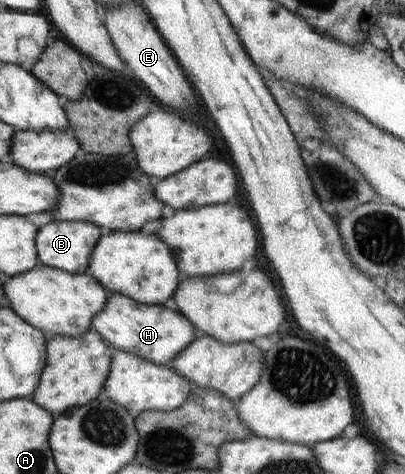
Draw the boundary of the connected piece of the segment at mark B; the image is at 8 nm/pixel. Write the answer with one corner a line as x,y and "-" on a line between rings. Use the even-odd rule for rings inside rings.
53,220
38,228
39,265
52,266
71,274
89,272
90,254
104,231
93,222

